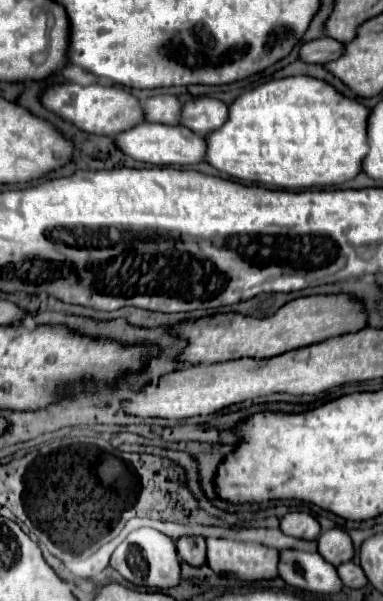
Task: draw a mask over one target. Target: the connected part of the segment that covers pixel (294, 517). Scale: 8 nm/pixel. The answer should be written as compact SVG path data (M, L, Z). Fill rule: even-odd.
M290 512L280 520L280 530L300 540L316 540L320 536L320 524L306 512Z

